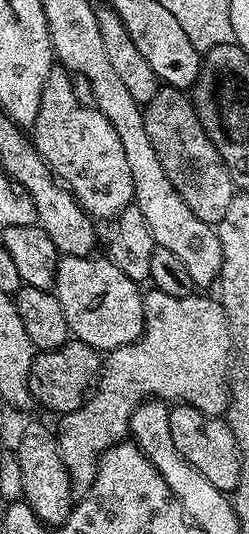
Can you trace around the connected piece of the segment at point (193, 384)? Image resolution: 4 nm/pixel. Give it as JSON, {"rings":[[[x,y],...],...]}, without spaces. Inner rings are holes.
{"rings":[[[153,288],[145,291],[142,299],[142,307],[144,308],[144,328],[142,329],[142,337],[137,338],[135,342],[124,344],[120,348],[109,351],[102,358],[102,369],[99,370],[97,379],[92,387],[92,393],[83,402],[80,408],[76,408],[72,412],[61,415],[59,426],[56,426],[56,433],[58,435],[58,447],[60,448],[60,456],[66,465],[66,471],[70,477],[70,487],[72,488],[72,496],[74,499],[80,499],[90,491],[92,480],[96,476],[96,468],[100,456],[108,448],[112,448],[117,442],[123,441],[130,434],[130,421],[132,420],[132,412],[141,402],[146,401],[147,398],[160,398],[167,404],[181,404],[184,406],[195,406],[200,408],[200,412],[205,414],[212,414],[215,416],[225,415],[226,409],[230,406],[230,363],[232,361],[232,347],[230,345],[230,325],[226,319],[226,313],[222,307],[221,301],[210,298],[201,298],[197,293],[192,296],[167,296],[165,292],[160,292]]]}

